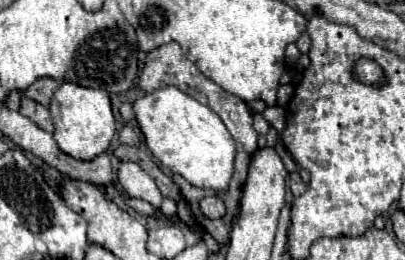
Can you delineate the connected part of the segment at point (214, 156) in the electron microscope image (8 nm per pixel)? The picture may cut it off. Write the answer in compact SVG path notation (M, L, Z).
M164 86L140 96L134 102L134 114L148 150L160 160L160 164L170 168L174 174L184 176L198 188L228 188L234 172L236 146L224 122L212 108L184 94L176 86Z

